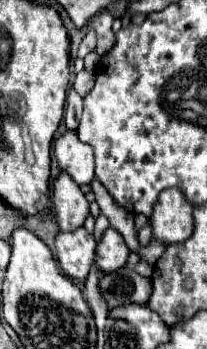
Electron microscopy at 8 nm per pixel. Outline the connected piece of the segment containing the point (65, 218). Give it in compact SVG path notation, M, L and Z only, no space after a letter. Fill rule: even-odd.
M61 172L53 184L53 206L59 228L63 232L81 228L85 218L89 216L89 202L85 194L67 172Z

